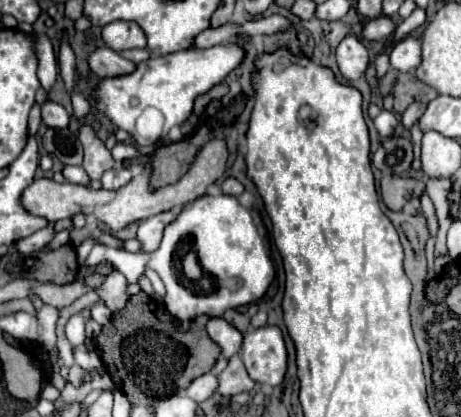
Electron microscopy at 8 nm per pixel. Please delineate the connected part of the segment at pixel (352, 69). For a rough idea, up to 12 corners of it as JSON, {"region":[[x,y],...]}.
{"region":[[359,36],[337,46],[337,64],[345,78],[365,74],[369,52]]}

